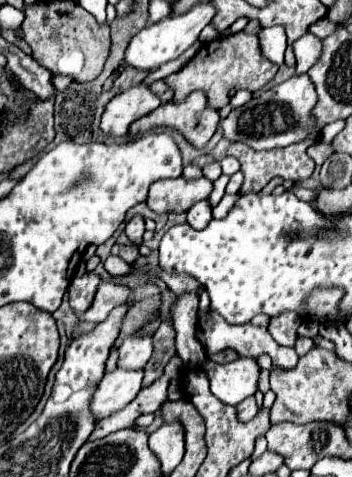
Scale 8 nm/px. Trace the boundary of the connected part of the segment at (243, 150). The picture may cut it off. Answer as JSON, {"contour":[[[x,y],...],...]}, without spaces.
{"contour":[[[312,133],[308,135],[308,139],[296,143],[296,145],[290,145],[290,147],[284,147],[284,149],[270,149],[270,151],[250,151],[250,147],[246,147],[246,143],[230,143],[230,147],[226,149],[224,155],[232,155],[240,161],[240,171],[244,173],[244,183],[240,187],[240,195],[246,195],[246,193],[258,193],[262,191],[270,179],[274,177],[282,177],[286,181],[302,181],[298,177],[304,177],[308,179],[314,171],[314,161],[306,155],[306,149],[316,141],[316,137],[312,137]]]}

